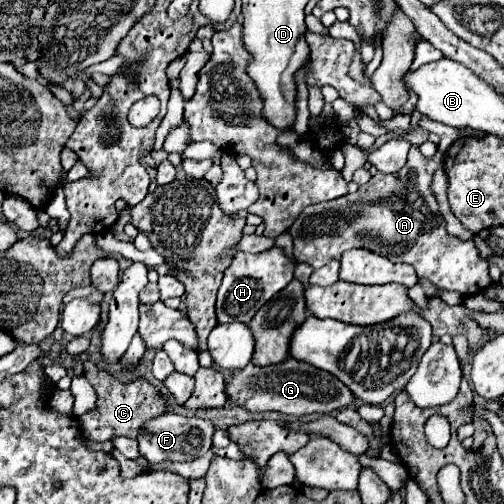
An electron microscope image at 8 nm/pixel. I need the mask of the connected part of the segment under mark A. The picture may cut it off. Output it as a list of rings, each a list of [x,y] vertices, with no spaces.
[[[412,145],[408,151],[408,161],[400,171],[396,173],[378,171],[368,183],[360,185],[356,193],[348,193],[348,195],[342,195],[340,199],[306,207],[298,215],[294,225],[288,229],[294,239],[294,259],[310,263],[314,269],[318,269],[326,265],[330,259],[340,259],[342,253],[348,249],[366,247],[370,251],[376,251],[378,255],[392,259],[392,263],[412,265],[420,279],[432,281],[438,289],[458,291],[464,297],[484,291],[488,285],[494,283],[494,279],[488,275],[488,261],[480,257],[472,239],[462,241],[458,237],[452,237],[446,231],[446,221],[440,217],[438,203],[430,193],[432,173],[442,167],[442,161],[444,161],[444,155],[440,151],[434,157],[424,157],[420,149]]]

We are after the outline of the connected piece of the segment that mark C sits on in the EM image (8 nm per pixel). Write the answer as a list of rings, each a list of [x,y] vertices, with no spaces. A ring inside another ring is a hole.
[[[84,361],[84,377],[88,379],[88,383],[94,387],[98,395],[96,407],[80,417],[80,427],[82,427],[84,437],[90,437],[94,441],[108,441],[116,435],[138,439],[140,427],[148,423],[148,419],[168,413],[166,399],[144,377],[138,377],[130,383],[122,383],[112,373],[104,373],[102,369],[98,369],[98,365],[92,361]]]

